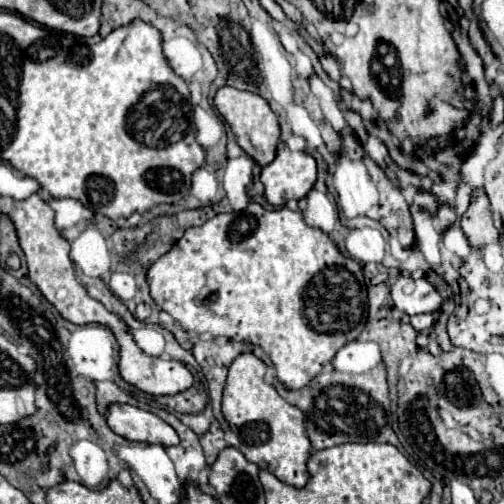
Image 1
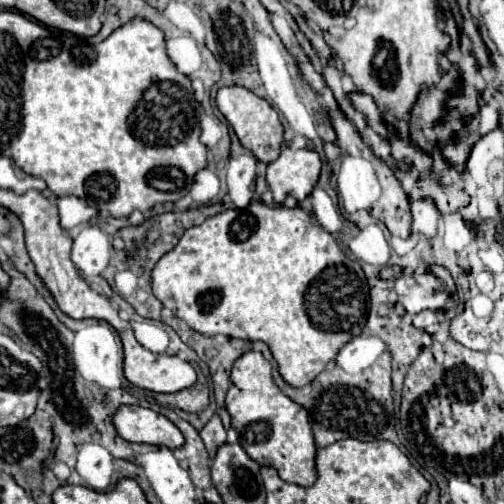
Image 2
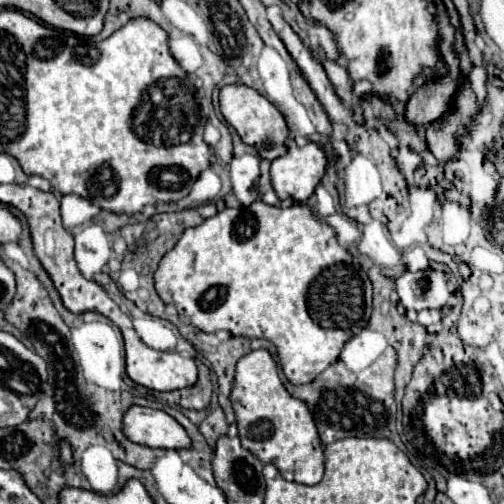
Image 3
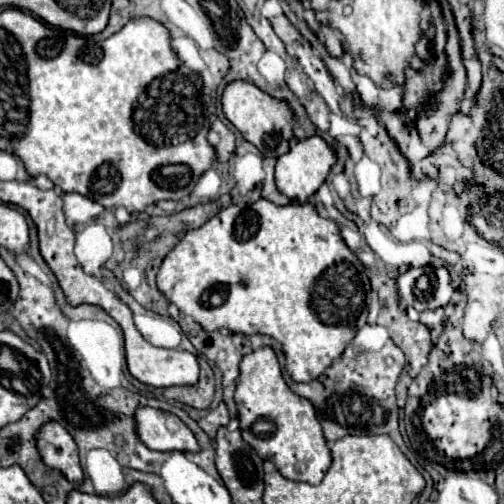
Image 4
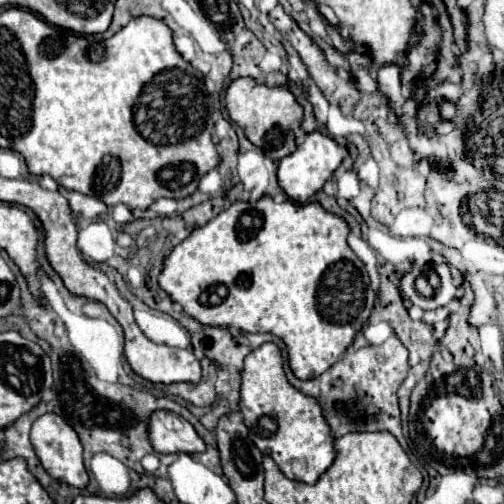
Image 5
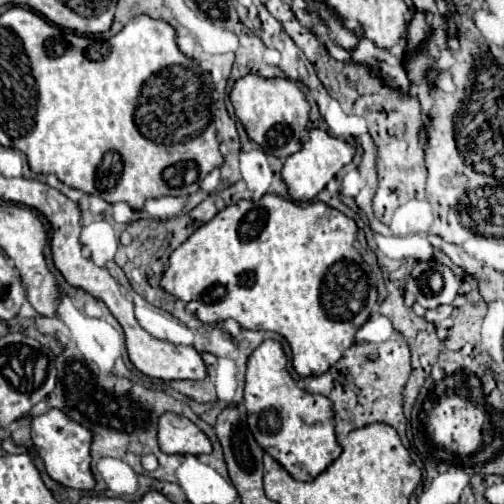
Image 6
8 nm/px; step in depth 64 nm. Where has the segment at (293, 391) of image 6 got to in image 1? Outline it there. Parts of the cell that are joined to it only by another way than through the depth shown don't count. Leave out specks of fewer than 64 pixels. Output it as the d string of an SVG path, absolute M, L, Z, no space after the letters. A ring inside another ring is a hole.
M240 354L228 372L222 412L232 432L236 432L240 438L240 452L250 462L254 462L258 468L274 472L278 480L290 486L304 488L310 478L306 464L312 452L312 444L304 428L304 414L300 408L288 404L272 384L264 382L266 370L266 364L256 354Z

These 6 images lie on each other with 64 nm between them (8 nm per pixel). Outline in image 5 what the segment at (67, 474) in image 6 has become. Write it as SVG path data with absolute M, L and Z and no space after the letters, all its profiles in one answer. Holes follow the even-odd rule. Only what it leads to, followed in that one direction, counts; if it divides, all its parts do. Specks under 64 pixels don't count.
M48 412L44 416L40 416L34 424L32 424L32 446L44 466L44 470L60 480L60 482L66 482L74 488L80 488L84 490L88 486L88 472L86 472L86 466L84 466L84 446L80 444L80 436L76 436L76 430L64 422L62 416L56 416L54 412Z

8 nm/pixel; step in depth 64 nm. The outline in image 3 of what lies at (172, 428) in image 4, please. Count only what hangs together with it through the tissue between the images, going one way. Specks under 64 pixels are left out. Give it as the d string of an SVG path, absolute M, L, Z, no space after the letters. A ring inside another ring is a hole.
M142 406L128 408L124 414L124 432L132 442L150 448L192 448L192 440L182 424L176 424L176 420L162 410Z

